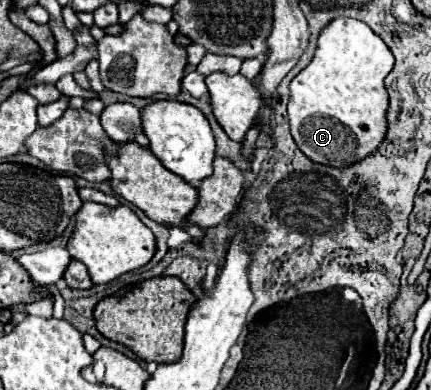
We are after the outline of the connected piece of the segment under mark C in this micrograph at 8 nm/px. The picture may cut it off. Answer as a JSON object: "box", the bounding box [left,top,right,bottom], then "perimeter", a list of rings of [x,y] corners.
{"box":[288,17,392,167],"perimeter":[[[336,17],[322,27],[312,61],[290,83],[288,121],[298,149],[332,167],[346,167],[370,155],[386,133],[384,77],[392,65],[390,49],[364,21]]]}

